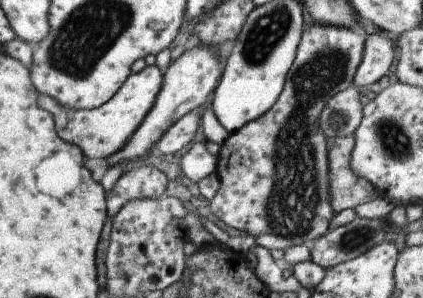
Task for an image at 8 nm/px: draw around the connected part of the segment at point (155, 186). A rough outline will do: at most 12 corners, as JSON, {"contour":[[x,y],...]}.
{"contour":[[153,166],[121,173],[105,194],[106,217],[129,200],[163,195],[165,174]]}

